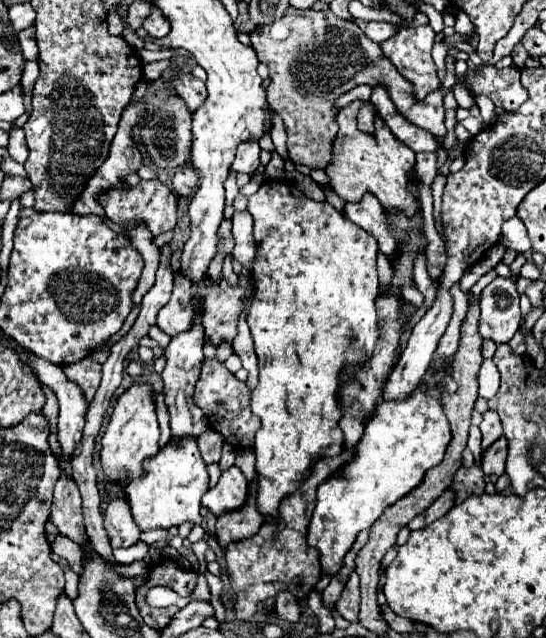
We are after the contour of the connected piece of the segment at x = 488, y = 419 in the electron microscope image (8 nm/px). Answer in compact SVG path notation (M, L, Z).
M485 412L485 414L483 414L483 422L481 422L479 430L481 430L481 434L483 434L483 442L481 442L483 452L485 452L495 440L499 440L499 438L503 436L503 432L501 432L503 428L501 428L499 416L495 416L495 412Z

